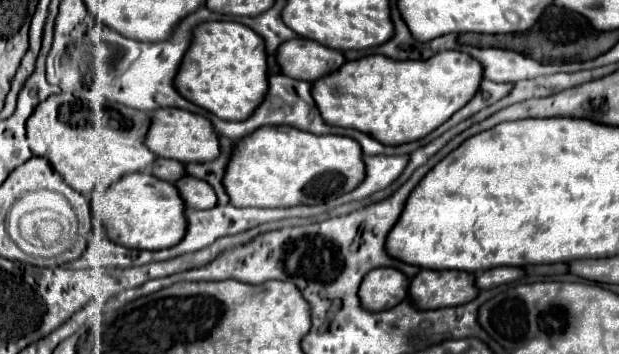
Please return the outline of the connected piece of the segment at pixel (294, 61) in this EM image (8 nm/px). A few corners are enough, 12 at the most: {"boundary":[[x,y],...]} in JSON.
{"boundary":[[307,38],[277,48],[281,74],[313,82],[345,58]]}

